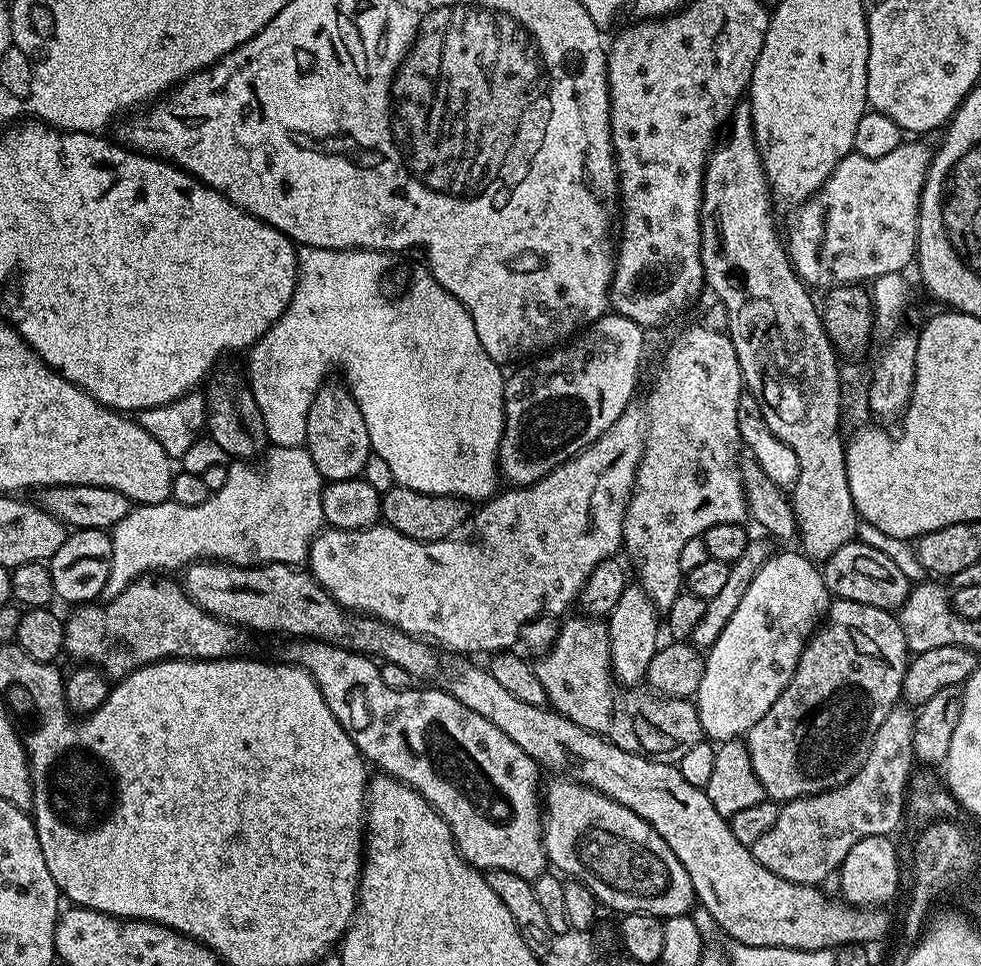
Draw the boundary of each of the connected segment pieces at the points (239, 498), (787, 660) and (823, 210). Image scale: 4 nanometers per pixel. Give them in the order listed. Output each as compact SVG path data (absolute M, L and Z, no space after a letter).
M273 445L256 463L233 461L227 467L225 486L198 506L182 506L170 498L158 504L135 505L110 530L110 575L101 599L113 600L133 580L157 571L156 568L178 570L200 559L244 567L301 565L307 559L313 537L324 524L321 502L324 479L304 446Z
M797 554L789 562L788 568L792 571L793 582L800 584L800 588L776 588L776 563L775 559L767 560L762 570L754 574L754 582L750 582L750 590L742 594L738 610L734 610L722 634L718 634L718 642L714 642L714 646L707 649L704 656L704 673L694 703L702 730L709 741L723 742L743 737L756 725L758 718L762 718L762 714L766 714L766 710L778 702L778 694L786 690L804 647L828 615L830 593L824 584L823 571L807 556Z
M901 142L882 158L847 156L830 178L808 200L799 205L800 213L786 236L786 251L796 275L813 289L831 289L841 284L871 282L882 274L903 273L916 255L916 223L920 213L920 192L928 177L928 165L934 152L924 144Z

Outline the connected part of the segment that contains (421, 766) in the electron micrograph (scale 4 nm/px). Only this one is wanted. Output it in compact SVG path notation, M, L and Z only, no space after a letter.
M300 638L289 646L287 659L312 675L318 690L322 690L322 698L326 698L326 706L330 706L330 714L338 718L342 730L356 743L365 761L376 764L379 771L410 785L426 798L450 826L456 849L467 864L485 873L510 870L510 874L530 881L544 875L549 863L544 852L542 804L540 800L532 804L532 792L538 788L538 765L510 742L494 722L486 722L482 714L474 714L470 706L462 706L458 698L439 686L390 690L382 682L375 659L339 648L337 644Z

